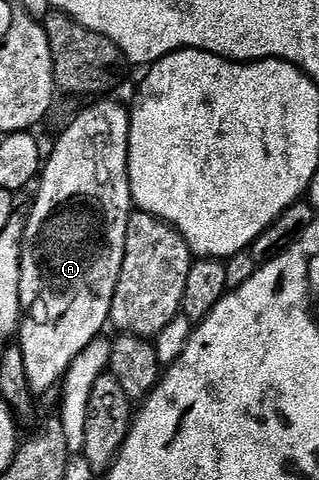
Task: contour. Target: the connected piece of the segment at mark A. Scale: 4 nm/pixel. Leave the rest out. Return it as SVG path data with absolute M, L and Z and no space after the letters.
M97 100L94 106L89 106L61 135L53 146L53 151L48 151L43 162L43 169L36 183L37 199L33 202L29 214L25 218L25 231L21 241L21 259L19 260L19 300L21 301L21 324L19 327L19 345L25 375L29 381L29 390L34 395L49 390L53 385L64 379L70 364L80 356L83 351L102 337L101 329L110 325L109 313L111 312L111 300L115 296L115 288L119 284L119 272L123 268L123 256L127 244L127 224L130 214L134 213L135 207L131 188L129 187L129 116L130 111L125 110L117 102L105 102L109 100Z

